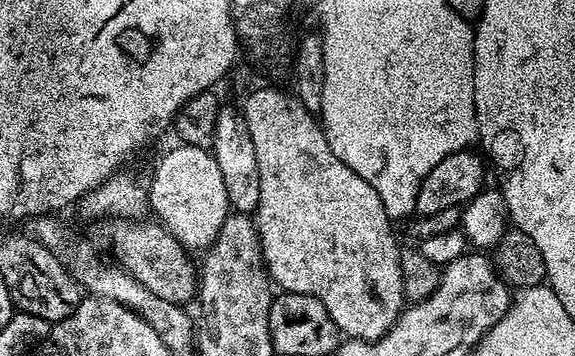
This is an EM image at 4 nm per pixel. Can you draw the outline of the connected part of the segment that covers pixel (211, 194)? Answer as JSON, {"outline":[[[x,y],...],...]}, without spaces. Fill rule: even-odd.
{"outline":[[[180,144],[167,152],[158,163],[148,190],[148,206],[188,252],[206,252],[231,211],[225,181],[215,156],[208,148]]]}

